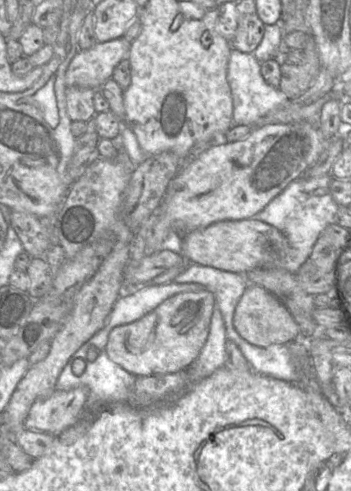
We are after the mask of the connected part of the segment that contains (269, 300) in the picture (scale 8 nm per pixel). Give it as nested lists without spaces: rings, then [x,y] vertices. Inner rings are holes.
[[[249,284],[236,306],[234,327],[244,340],[258,347],[288,344],[300,338],[299,326],[285,305],[265,288],[255,284]]]

